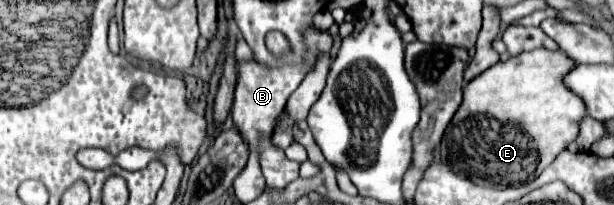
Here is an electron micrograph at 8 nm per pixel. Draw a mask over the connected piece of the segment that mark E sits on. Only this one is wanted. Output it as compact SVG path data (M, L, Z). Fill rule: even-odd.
M536 48L506 62L498 62L466 82L462 104L454 114L454 124L448 124L440 142L440 162L480 186L526 184L538 176L552 164L554 156L576 138L580 120L586 116L584 102L562 86L560 76L570 72L570 68L574 68L574 62L564 52Z

